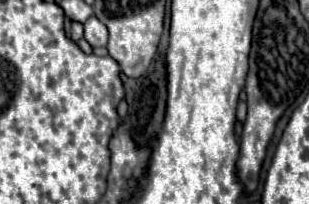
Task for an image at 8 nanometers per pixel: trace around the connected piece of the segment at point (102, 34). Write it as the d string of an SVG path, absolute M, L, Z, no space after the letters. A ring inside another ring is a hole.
M90 17L84 23L84 39L92 45L92 47L104 47L108 43L108 29L102 21L98 21L96 17Z

